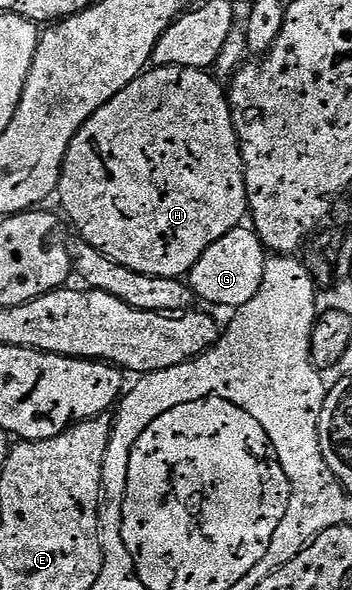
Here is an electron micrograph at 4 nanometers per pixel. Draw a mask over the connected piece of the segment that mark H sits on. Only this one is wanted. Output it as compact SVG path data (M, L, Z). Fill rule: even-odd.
M153 67L136 77L119 95L115 95L71 139L67 147L67 155L61 164L61 182L57 184L57 193L61 197L61 205L65 208L64 216L73 220L75 228L81 232L81 241L93 249L98 249L115 263L123 267L131 267L131 271L139 271L143 275L156 277L184 278L195 267L199 255L211 247L227 231L238 228L241 220L246 220L249 200L245 190L245 164L241 161L241 143L237 140L237 132L233 126L233 111L229 108L229 98L226 90L216 81L218 78L212 72L203 69L188 69L187 67Z

